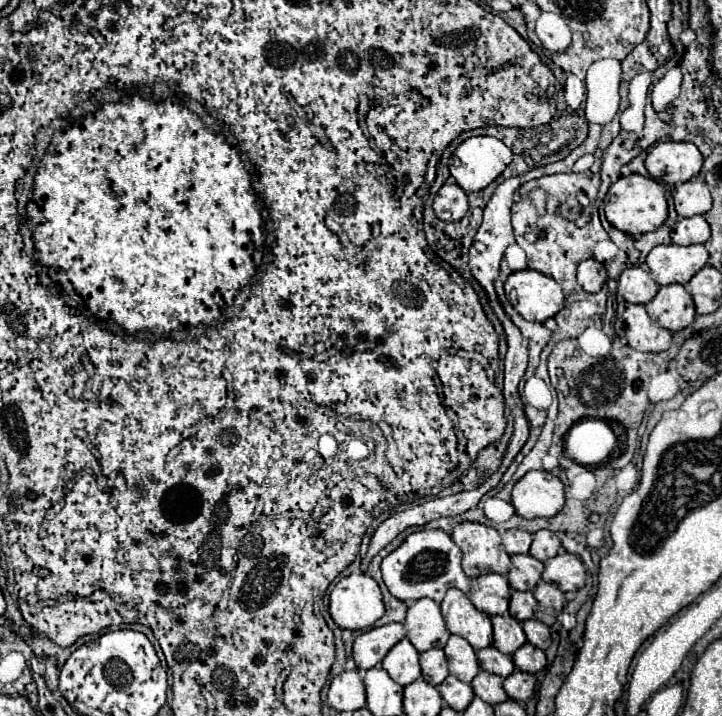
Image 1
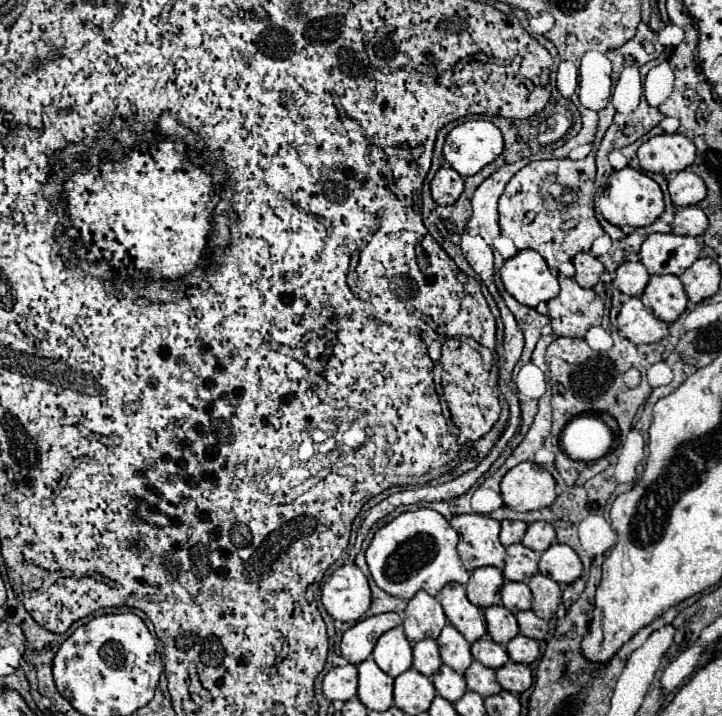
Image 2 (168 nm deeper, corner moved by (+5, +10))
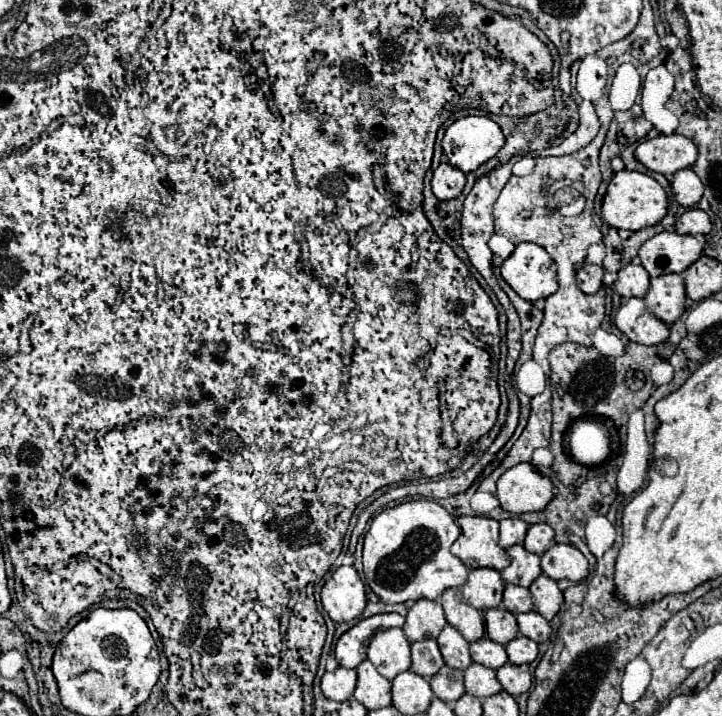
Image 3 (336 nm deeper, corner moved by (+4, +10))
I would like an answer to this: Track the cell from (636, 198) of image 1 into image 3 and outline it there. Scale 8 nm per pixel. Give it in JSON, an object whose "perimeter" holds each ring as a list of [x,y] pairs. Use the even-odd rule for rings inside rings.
{"perimeter":[[[624,168],[618,174],[614,174],[614,178],[608,184],[600,216],[604,224],[616,230],[640,230],[658,224],[666,216],[666,208],[668,208],[666,192],[652,176]]]}

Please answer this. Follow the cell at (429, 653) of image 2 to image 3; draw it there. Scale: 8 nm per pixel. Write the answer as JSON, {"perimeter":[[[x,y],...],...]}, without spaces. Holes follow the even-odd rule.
{"perimeter":[[[420,640],[412,644],[412,670],[424,678],[432,678],[444,666],[436,640]]]}

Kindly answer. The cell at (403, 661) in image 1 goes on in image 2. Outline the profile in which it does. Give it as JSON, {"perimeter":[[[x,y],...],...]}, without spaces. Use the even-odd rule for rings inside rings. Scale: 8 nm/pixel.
{"perimeter":[[[403,626],[387,630],[377,640],[371,656],[377,662],[377,666],[393,678],[409,670],[413,664],[413,656],[411,656],[411,642],[405,638]]]}

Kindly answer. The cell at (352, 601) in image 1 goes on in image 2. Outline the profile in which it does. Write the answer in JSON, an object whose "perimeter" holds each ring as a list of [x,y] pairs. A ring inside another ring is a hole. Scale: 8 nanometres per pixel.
{"perimeter":[[[343,564],[323,584],[321,602],[333,620],[355,622],[371,606],[371,590],[355,564]]]}

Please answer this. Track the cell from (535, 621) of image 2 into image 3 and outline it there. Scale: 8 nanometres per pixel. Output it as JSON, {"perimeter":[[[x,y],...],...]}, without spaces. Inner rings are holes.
{"perimeter":[[[526,612],[526,614],[520,614],[518,616],[518,628],[520,628],[520,632],[524,634],[524,636],[528,636],[528,638],[532,638],[534,642],[546,642],[548,638],[550,638],[550,634],[552,634],[552,630],[550,630],[550,624],[548,624],[548,620],[544,620],[538,612]]]}

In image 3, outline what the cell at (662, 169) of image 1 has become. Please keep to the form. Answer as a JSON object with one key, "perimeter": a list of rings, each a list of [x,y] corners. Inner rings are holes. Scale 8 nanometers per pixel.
{"perimeter":[[[660,134],[652,140],[642,140],[636,148],[636,160],[642,162],[648,170],[664,176],[692,166],[696,156],[698,152],[694,142],[680,134]]]}

